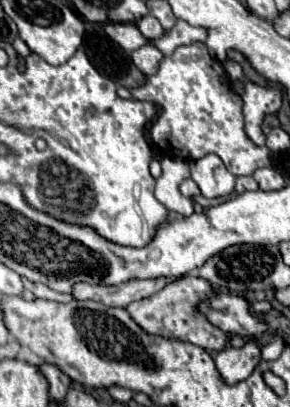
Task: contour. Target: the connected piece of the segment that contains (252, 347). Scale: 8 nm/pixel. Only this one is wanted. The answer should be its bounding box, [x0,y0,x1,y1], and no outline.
[214,340,260,384]

